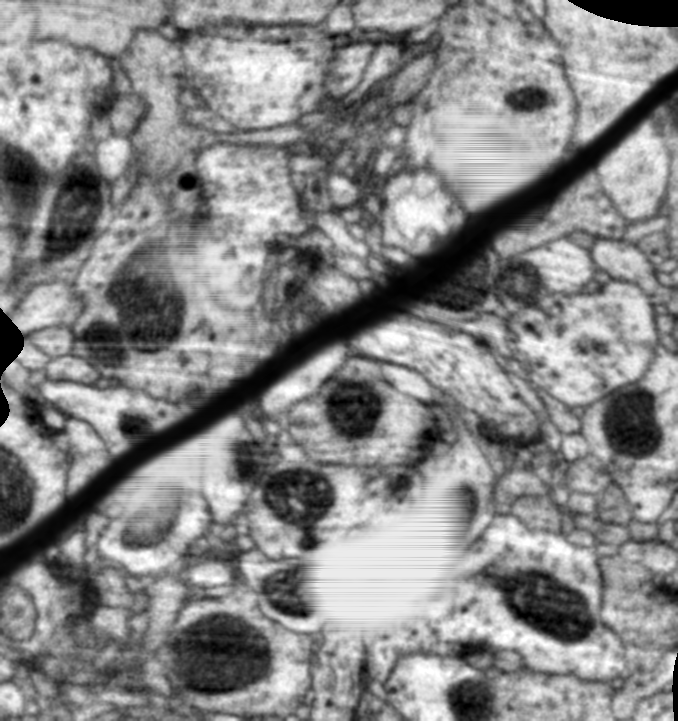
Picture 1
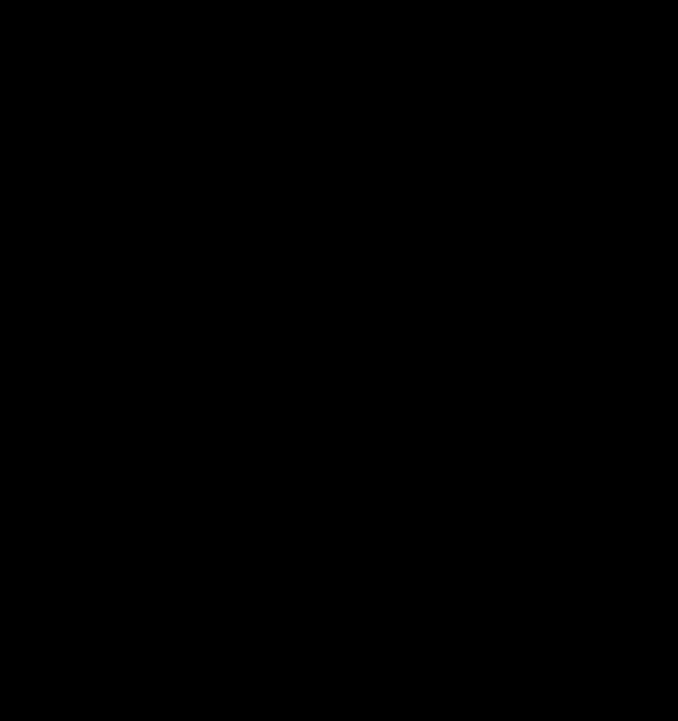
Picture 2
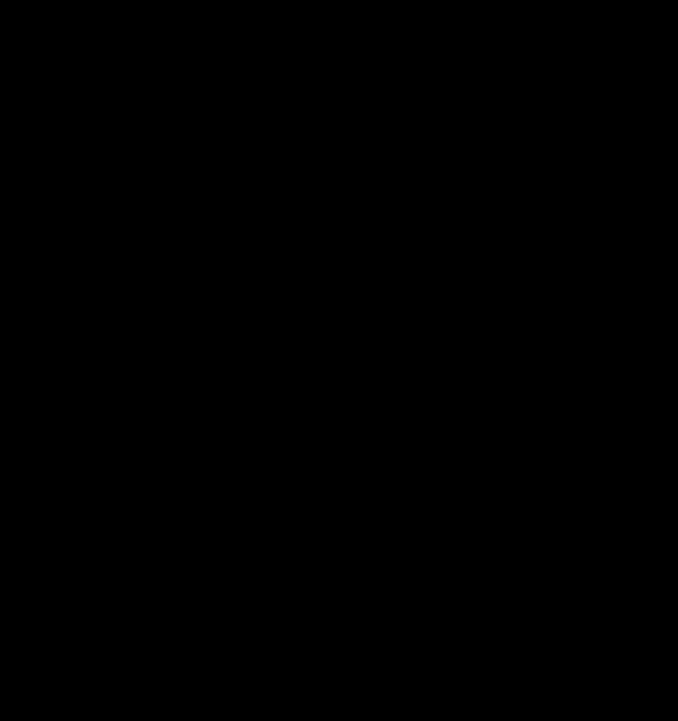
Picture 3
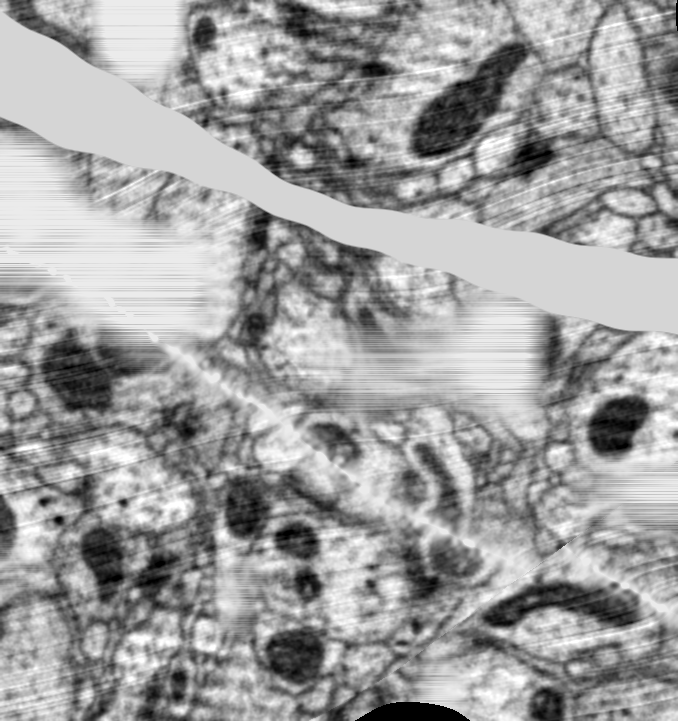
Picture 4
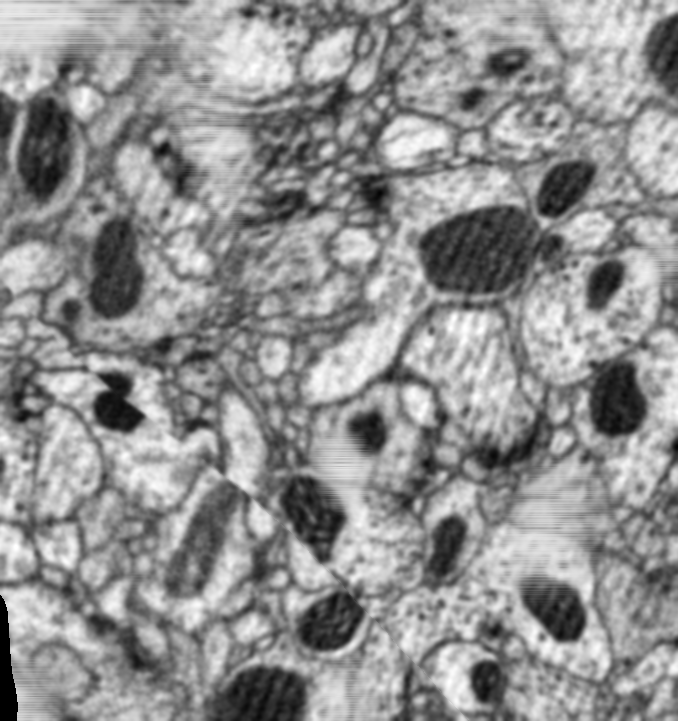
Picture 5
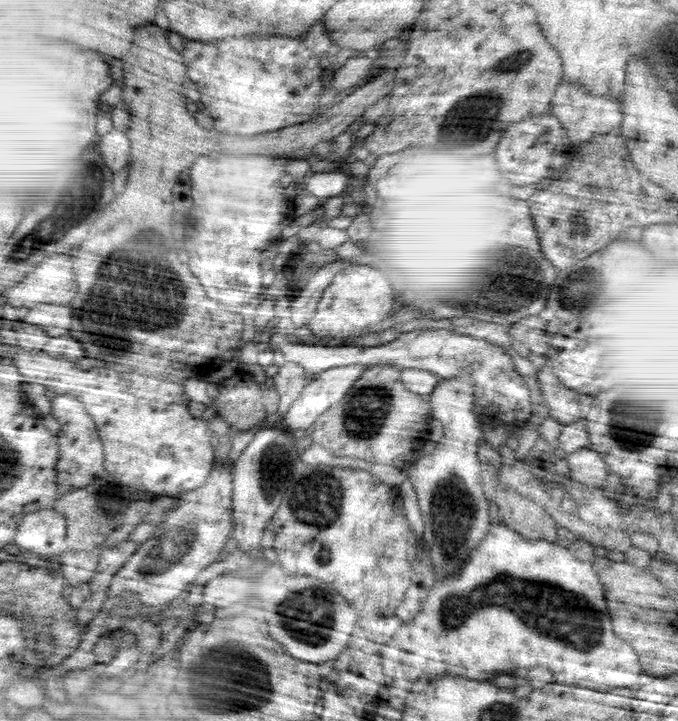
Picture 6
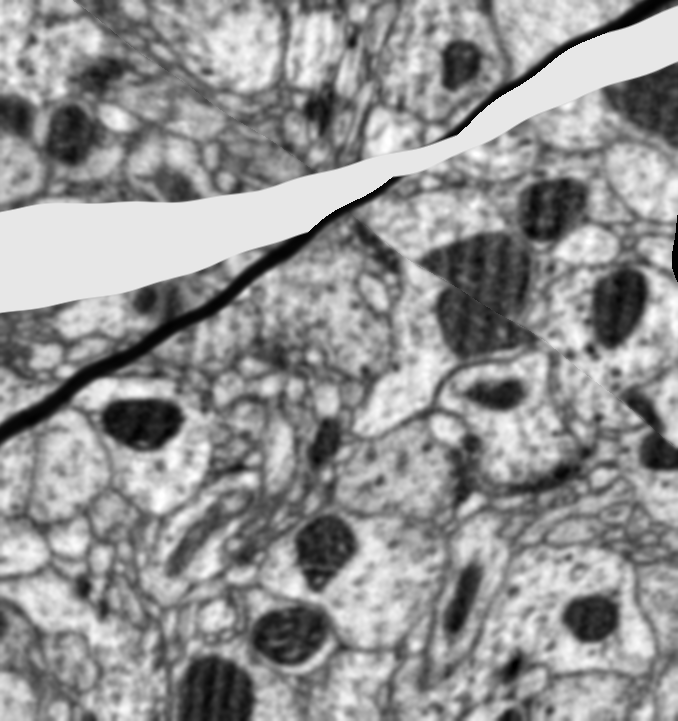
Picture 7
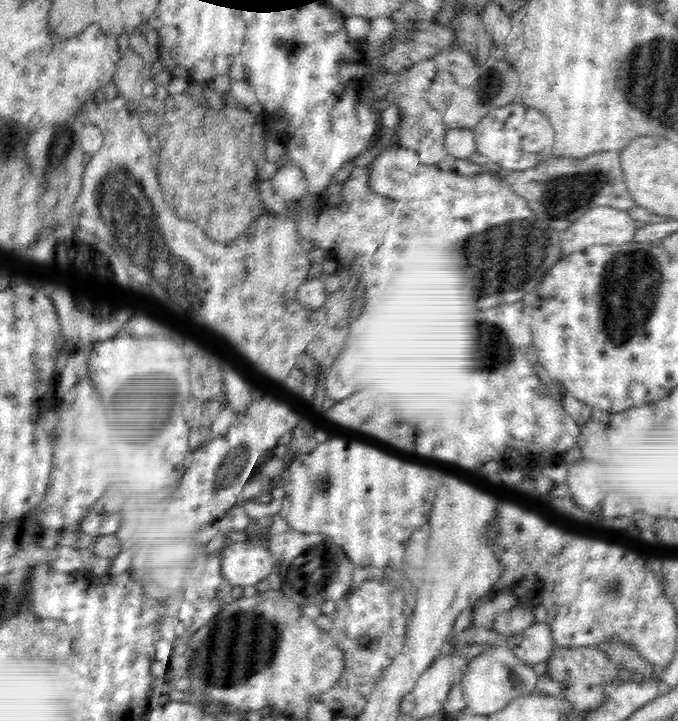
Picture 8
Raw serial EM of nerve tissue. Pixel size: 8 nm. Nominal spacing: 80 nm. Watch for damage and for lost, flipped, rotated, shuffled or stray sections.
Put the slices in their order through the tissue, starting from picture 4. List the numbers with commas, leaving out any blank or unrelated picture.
4, 6, 1, 5, 7, 8

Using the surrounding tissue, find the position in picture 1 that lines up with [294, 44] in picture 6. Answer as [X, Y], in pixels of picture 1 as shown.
[316, 35]

